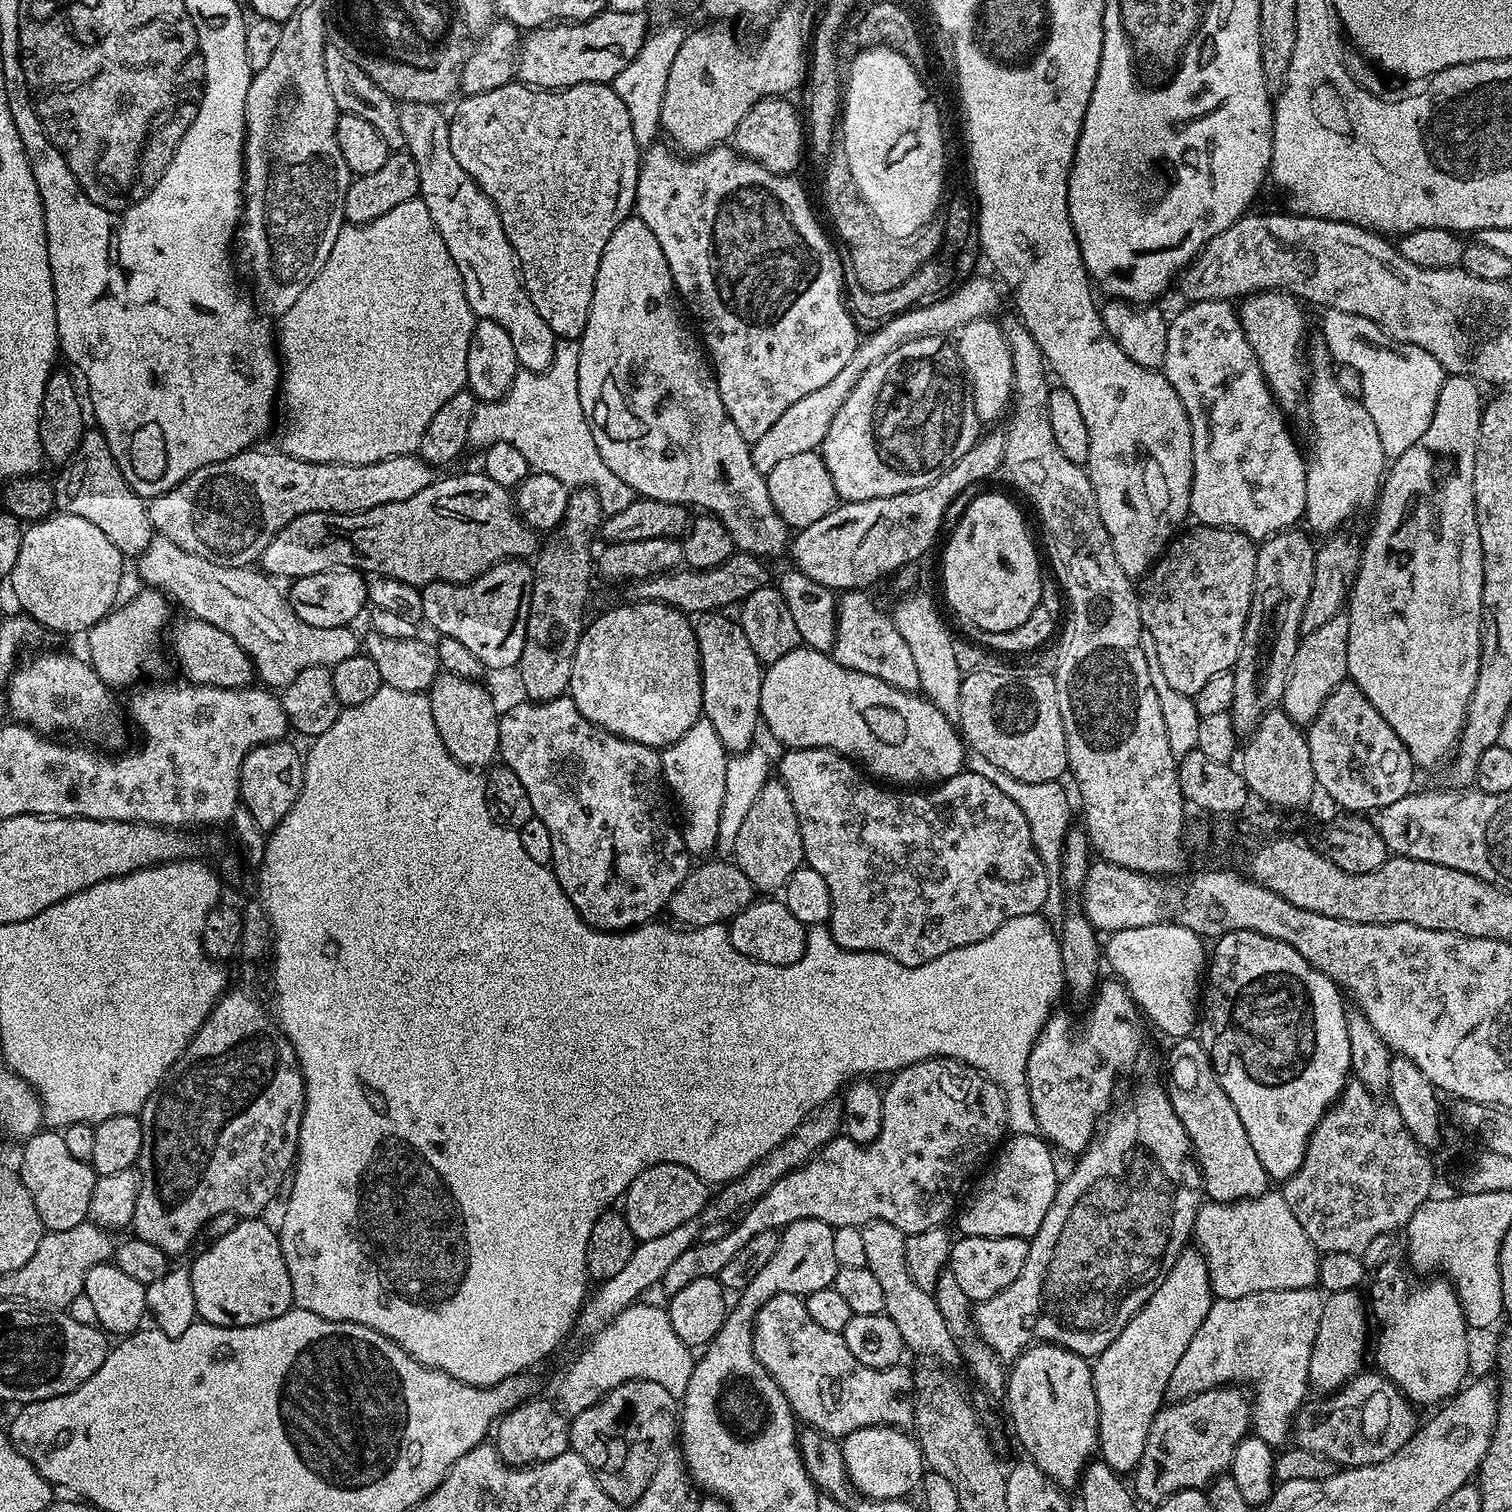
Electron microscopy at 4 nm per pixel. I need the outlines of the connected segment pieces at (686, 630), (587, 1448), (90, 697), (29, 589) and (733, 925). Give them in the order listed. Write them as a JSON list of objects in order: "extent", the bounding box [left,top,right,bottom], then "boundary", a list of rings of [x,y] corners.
[{"extent":[568,600,703,750],"boundary":[[[636,600],[604,612],[584,629],[574,654],[568,692],[590,722],[599,728],[657,750],[669,748],[702,718],[703,674],[693,621],[685,613],[657,600]]]},{"extent":[568,1380,678,1506],"boundary":[[[634,1380],[622,1382],[616,1389],[610,1390],[605,1394],[596,1404],[590,1406],[586,1410],[571,1417],[568,1425],[568,1442],[571,1451],[576,1452],[592,1467],[592,1472],[596,1476],[598,1486],[602,1486],[602,1490],[606,1490],[606,1494],[614,1502],[625,1506],[631,1506],[636,1503],[638,1498],[642,1498],[642,1490],[646,1490],[646,1486],[650,1486],[650,1478],[654,1474],[654,1470],[658,1470],[660,1463],[669,1455],[668,1447],[671,1444],[675,1445],[678,1440],[678,1400],[677,1397],[672,1396],[668,1390],[656,1382]]]},{"extent":[6,652,124,749],"boundary":[[[44,652],[33,658],[29,664],[21,663],[12,673],[6,688],[8,711],[13,721],[27,724],[41,734],[60,734],[56,732],[77,732],[80,736],[102,740],[109,749],[116,748],[124,740],[124,724],[120,721],[120,712],[116,709],[113,689],[98,678],[87,659],[67,656],[64,652]]]},{"extent":[10,514,126,634],"boundary":[[[53,514],[25,527],[10,583],[17,602],[24,607],[21,608],[23,615],[31,616],[41,628],[49,633],[84,634],[117,603],[116,595],[124,580],[124,564],[126,557],[94,522]]]},{"extent":[727,898,808,965],"boundary":[[[780,898],[753,899],[752,903],[747,904],[730,921],[727,930],[730,942],[734,946],[734,950],[738,950],[738,954],[746,954],[746,958],[750,958],[754,962],[762,962],[764,965],[798,962],[802,958],[808,941],[808,928],[794,918],[793,914],[790,914],[790,910]]]}]

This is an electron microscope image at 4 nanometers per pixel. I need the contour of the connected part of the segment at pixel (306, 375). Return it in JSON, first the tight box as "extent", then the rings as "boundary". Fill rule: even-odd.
{"extent":[278,198,477,464],"boundary":[[[419,198],[402,202],[402,206],[394,206],[394,210],[382,214],[382,218],[374,218],[368,224],[345,223],[338,238],[334,238],[334,250],[330,250],[326,266],[318,270],[318,278],[314,278],[314,282],[302,290],[298,302],[294,302],[294,306],[290,306],[290,310],[286,310],[278,320],[282,404],[288,407],[289,420],[288,429],[278,444],[279,451],[299,460],[319,464],[373,464],[395,456],[413,455],[426,434],[426,426],[430,426],[438,409],[445,402],[450,402],[454,394],[465,391],[468,382],[466,354],[470,350],[470,338],[477,319],[470,302],[466,302],[466,290],[458,274],[458,266],[454,266],[454,258],[450,258],[450,250],[446,250],[446,242],[442,242],[442,234],[438,234],[434,218],[430,218],[430,210],[426,210],[426,202]]]}

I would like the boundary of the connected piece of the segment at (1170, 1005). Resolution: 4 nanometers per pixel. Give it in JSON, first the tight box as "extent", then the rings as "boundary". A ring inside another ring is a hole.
{"extent":[1104,922,1208,1039],"boundary":[[[1169,922],[1166,924],[1151,924],[1146,927],[1135,927],[1134,930],[1128,931],[1116,931],[1111,933],[1104,944],[1104,958],[1108,967],[1115,971],[1113,972],[1120,980],[1121,983],[1127,985],[1128,992],[1131,994],[1133,1000],[1135,1000],[1137,1007],[1143,1012],[1143,1015],[1148,1017],[1166,1034],[1172,1036],[1171,1039],[1187,1039],[1190,1035],[1195,1033],[1200,1020],[1200,999],[1202,996],[1202,985],[1206,974],[1206,967],[1208,961],[1208,954],[1206,946],[1204,948],[1203,939],[1197,935],[1196,932],[1190,930],[1188,927],[1182,927],[1175,922]]]}

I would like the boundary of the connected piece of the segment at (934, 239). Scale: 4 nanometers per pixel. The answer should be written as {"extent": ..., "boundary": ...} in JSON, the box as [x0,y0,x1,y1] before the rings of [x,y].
{"extent":[820,176,946,294],"boundary":[[[822,176],[820,183],[820,196],[824,199],[824,208],[828,211],[827,223],[832,223],[831,231],[840,235],[840,240],[844,243],[844,248],[848,251],[848,260],[846,256],[847,267],[854,270],[854,278],[858,278],[858,286],[862,286],[862,290],[870,290],[874,294],[882,294],[886,290],[894,290],[894,286],[902,286],[902,282],[906,282],[906,278],[910,278],[910,274],[914,274],[914,270],[918,270],[926,262],[936,259],[937,252],[944,242],[946,235],[943,227],[929,227],[923,232],[915,232],[906,238],[890,238],[878,226],[878,222],[873,218],[868,204],[860,197],[860,192],[852,192],[852,181],[848,180],[848,176]]]}

